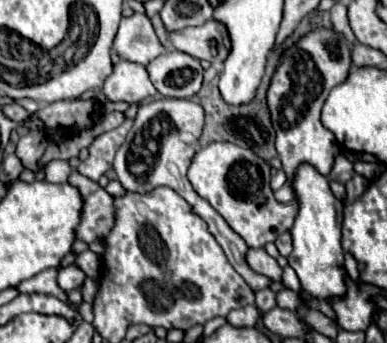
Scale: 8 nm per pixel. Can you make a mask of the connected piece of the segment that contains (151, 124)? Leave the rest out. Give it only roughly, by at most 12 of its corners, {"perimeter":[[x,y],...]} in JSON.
{"perimeter":[[161,98],[139,108],[113,168],[127,192],[173,188],[207,222],[253,290],[245,240],[193,190],[187,170],[205,110]]}

